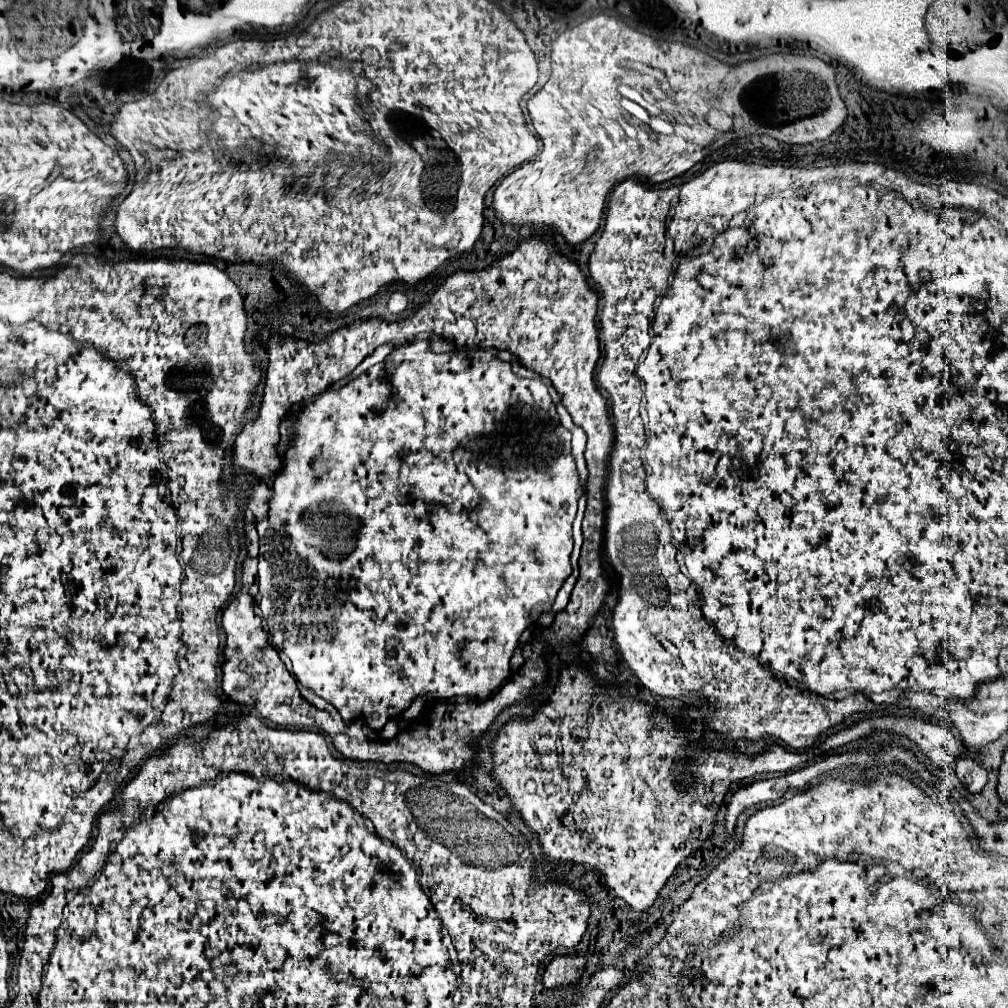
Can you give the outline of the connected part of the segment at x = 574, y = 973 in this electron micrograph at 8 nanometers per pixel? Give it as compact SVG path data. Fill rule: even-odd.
M555 956L543 974L545 988L559 986L577 986L585 968L585 960L563 960L563 956Z

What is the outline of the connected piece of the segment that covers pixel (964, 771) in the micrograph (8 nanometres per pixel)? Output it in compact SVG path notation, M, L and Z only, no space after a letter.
M961 756L957 760L957 778L971 794L979 794L987 784L987 770L973 758Z

